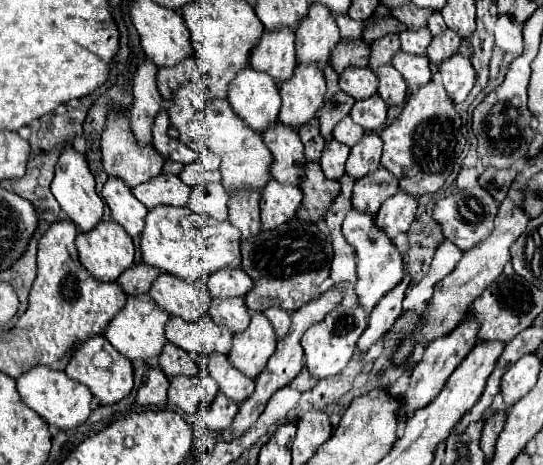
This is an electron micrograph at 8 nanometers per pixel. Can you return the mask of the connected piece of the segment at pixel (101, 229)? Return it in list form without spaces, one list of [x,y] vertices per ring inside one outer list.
[[[102,220],[92,230],[80,232],[76,236],[76,248],[78,248],[78,254],[80,254],[80,262],[98,280],[112,282],[112,280],[116,280],[122,274],[122,270],[126,270],[134,262],[134,244],[132,244],[132,238],[114,220]]]

